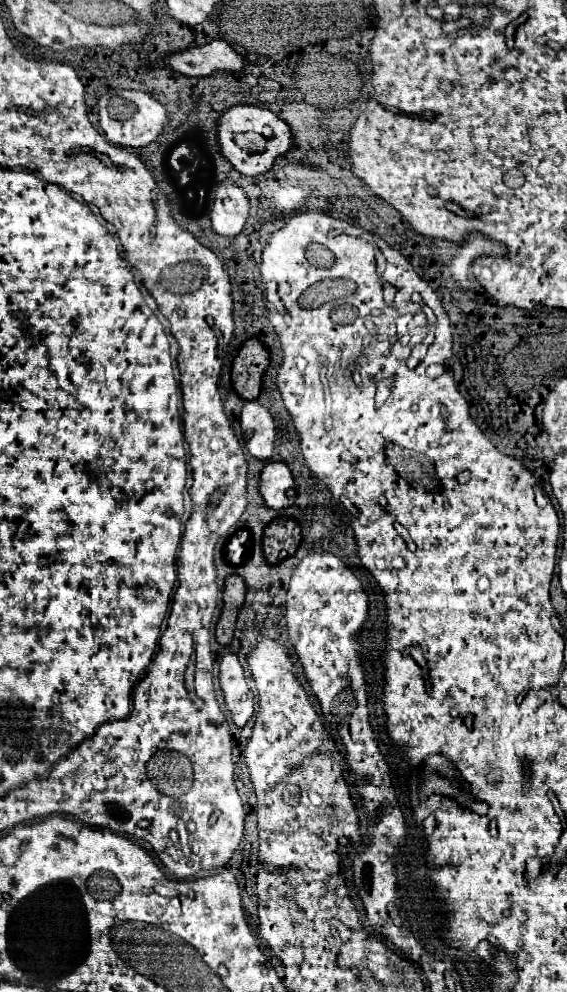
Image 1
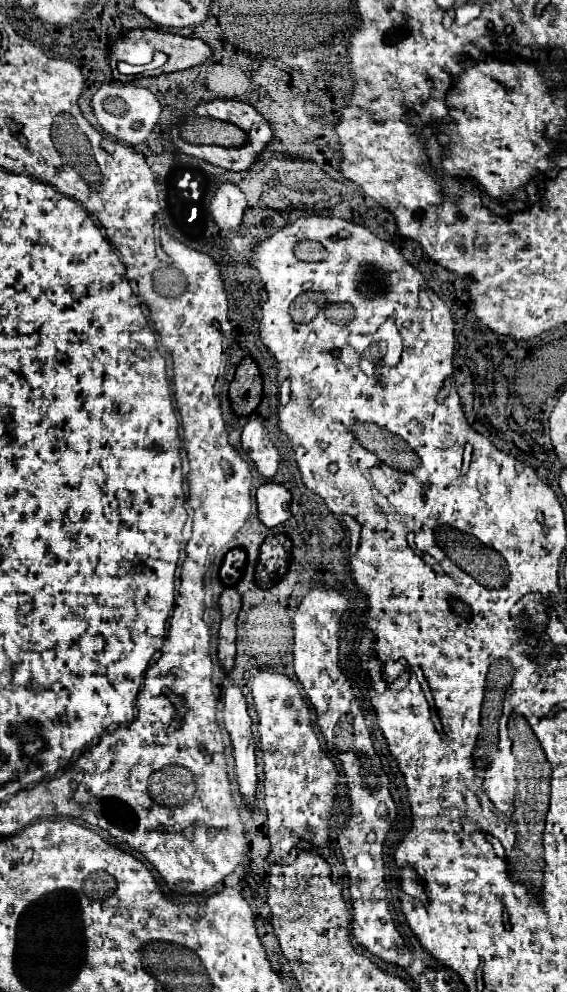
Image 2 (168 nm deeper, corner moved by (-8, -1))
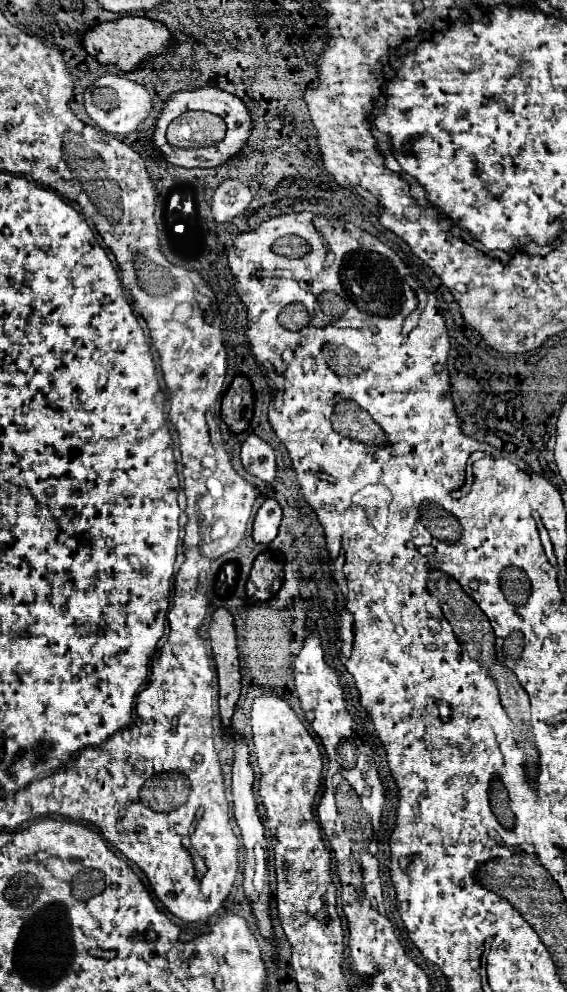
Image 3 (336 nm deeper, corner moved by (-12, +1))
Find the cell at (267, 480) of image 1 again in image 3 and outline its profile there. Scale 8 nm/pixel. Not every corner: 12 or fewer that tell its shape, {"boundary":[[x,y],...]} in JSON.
{"boundary":[[265,500],[253,524],[253,540],[271,544],[281,522],[281,506]]}

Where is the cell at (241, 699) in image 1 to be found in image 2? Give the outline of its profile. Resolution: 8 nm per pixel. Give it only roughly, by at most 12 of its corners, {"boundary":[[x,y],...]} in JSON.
{"boundary":[[237,684],[223,696],[235,776],[253,808],[255,740],[247,698]]}

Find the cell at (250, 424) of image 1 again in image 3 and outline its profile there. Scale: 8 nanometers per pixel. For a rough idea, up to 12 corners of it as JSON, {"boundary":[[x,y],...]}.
{"boundary":[[251,434],[241,446],[243,468],[273,482],[275,452]]}

